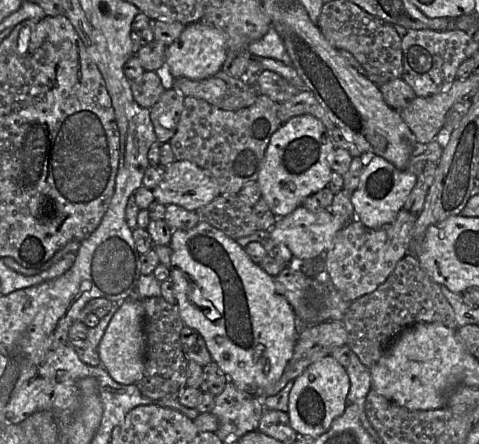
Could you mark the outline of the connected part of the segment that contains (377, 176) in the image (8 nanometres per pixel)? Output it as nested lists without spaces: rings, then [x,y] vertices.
[[[374,156],[364,167],[360,182],[351,196],[355,218],[366,227],[379,229],[391,223],[403,208],[417,182],[417,175],[409,169],[400,170],[380,156]]]

